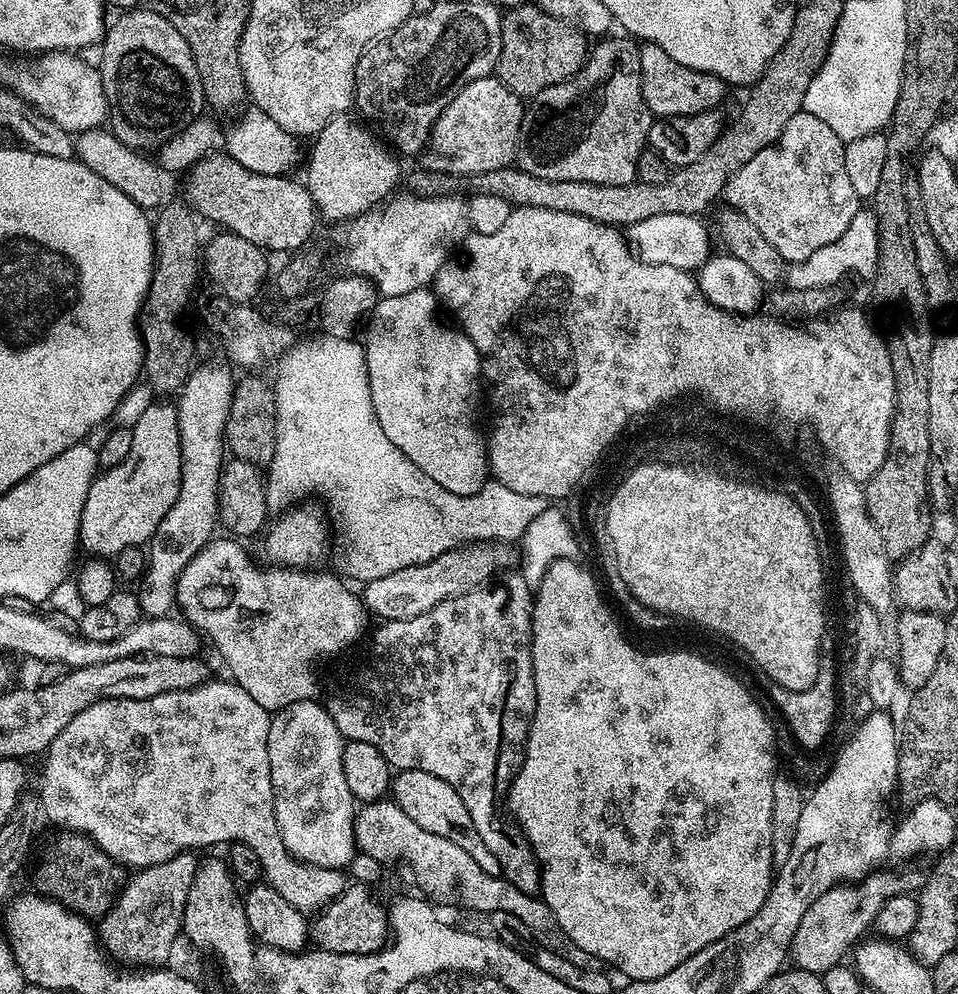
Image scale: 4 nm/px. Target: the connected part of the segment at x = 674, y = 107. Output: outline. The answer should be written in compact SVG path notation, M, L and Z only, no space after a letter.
M647 42L639 45L640 50L640 89L653 117L691 118L697 112L711 113L724 100L725 81L708 72L699 72L690 66L682 66L682 62L674 62L666 50L657 44Z

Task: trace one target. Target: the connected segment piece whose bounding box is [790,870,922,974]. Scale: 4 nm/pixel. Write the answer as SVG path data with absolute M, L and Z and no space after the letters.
M873 870L863 880L841 882L835 888L826 890L826 894L819 896L810 906L810 910L806 910L806 914L802 914L802 922L798 922L798 930L794 934L790 949L790 960L795 967L802 969L803 972L815 972L817 974L823 974L826 970L830 970L830 966L839 964L845 959L844 955L847 954L848 947L867 928L873 927L878 914L886 906L886 902L890 902L890 898L903 896L921 887L922 876L920 878L916 872L908 872L904 877L900 877L896 872L880 871L884 870Z

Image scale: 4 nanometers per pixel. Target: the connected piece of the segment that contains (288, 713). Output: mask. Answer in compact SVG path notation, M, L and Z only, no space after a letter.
M315 699L299 700L290 706L279 709L268 721L268 753L270 754L270 778L272 779L272 793L274 794L274 814L278 822L278 830L282 834L282 842L294 859L301 860L304 864L313 864L319 868L339 868L344 870L351 865L353 857L358 852L356 835L354 834L358 804L350 794L350 786L346 786L346 770L342 770L345 738L338 730L331 711L327 707L323 708L322 705L316 703Z

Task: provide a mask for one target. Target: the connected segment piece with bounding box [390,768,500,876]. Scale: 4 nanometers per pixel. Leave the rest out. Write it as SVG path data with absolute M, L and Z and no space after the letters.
M406 768L395 773L390 784L390 796L413 822L422 826L422 830L430 830L430 834L439 834L440 837L454 842L454 846L462 846L462 850L466 850L466 854L474 858L474 862L478 862L478 866L482 866L486 874L500 875L498 858L490 854L486 842L482 842L478 830L474 830L470 810L466 810L466 802L462 802L458 790L454 790L450 782L421 768Z

